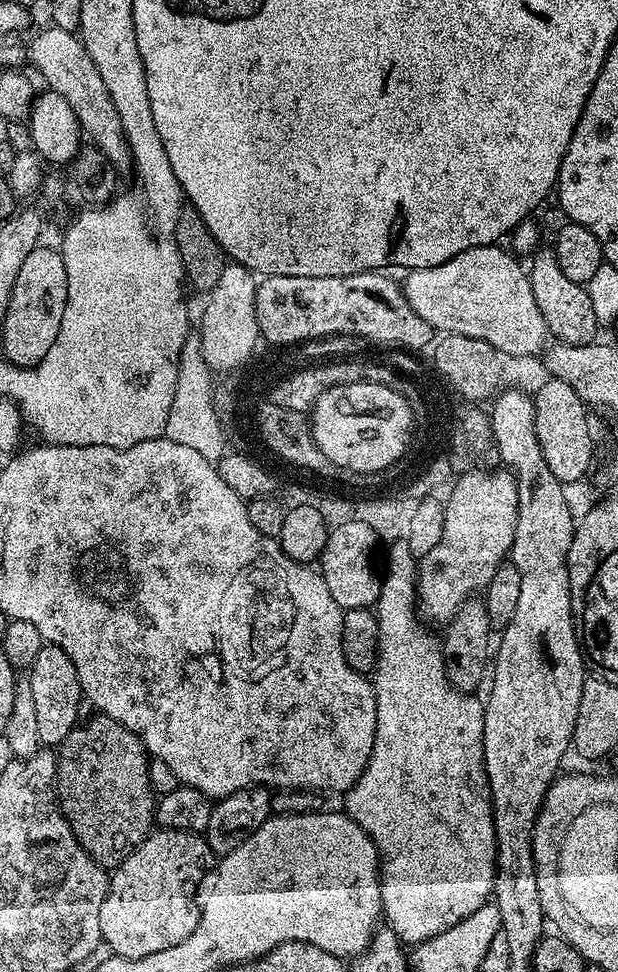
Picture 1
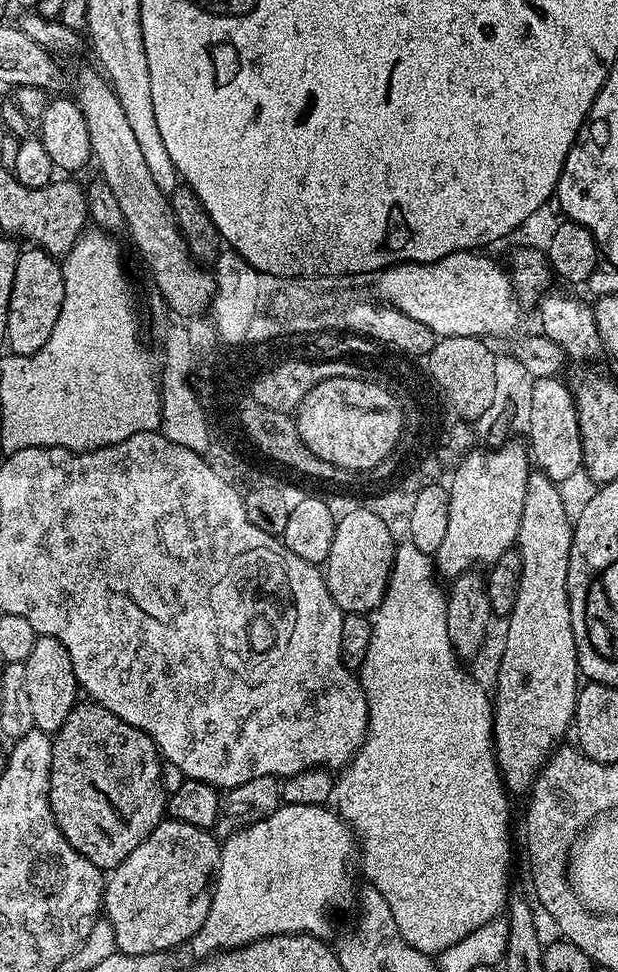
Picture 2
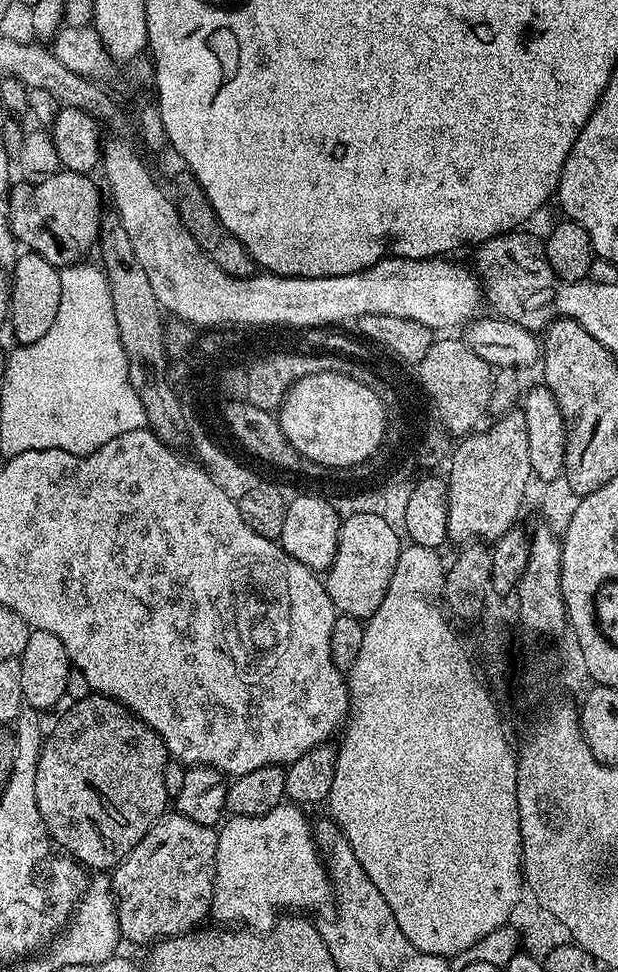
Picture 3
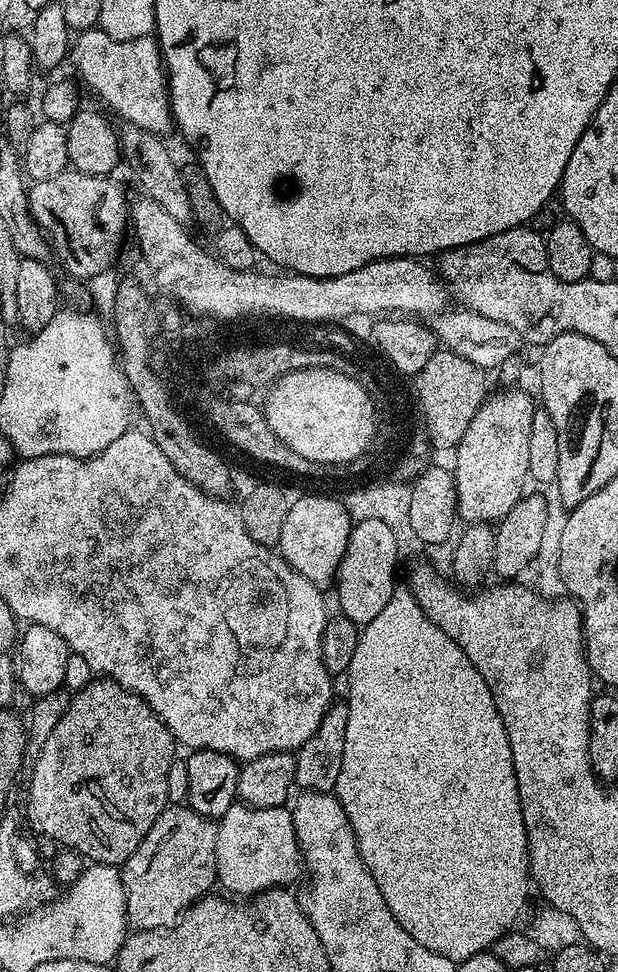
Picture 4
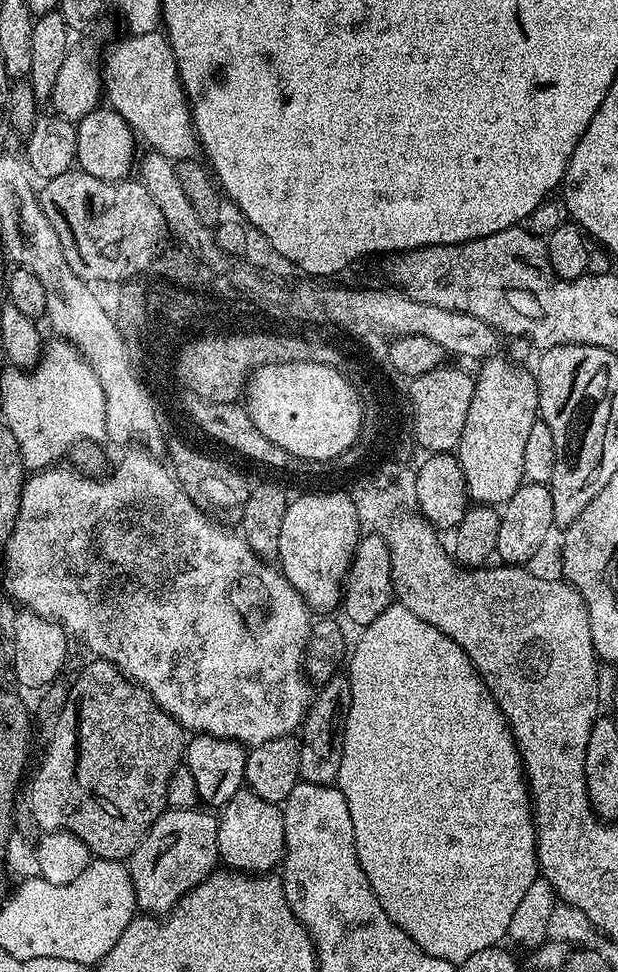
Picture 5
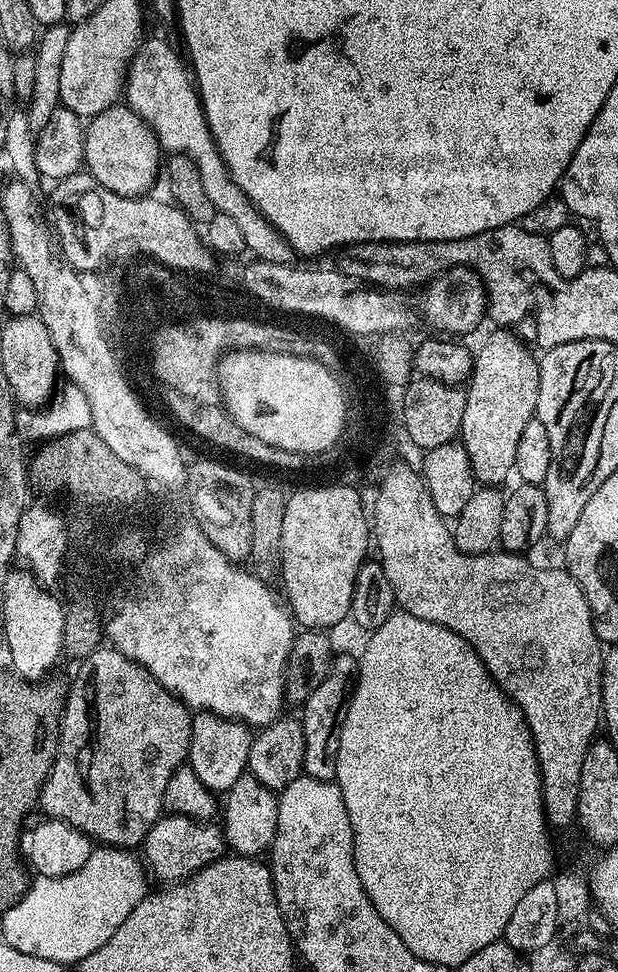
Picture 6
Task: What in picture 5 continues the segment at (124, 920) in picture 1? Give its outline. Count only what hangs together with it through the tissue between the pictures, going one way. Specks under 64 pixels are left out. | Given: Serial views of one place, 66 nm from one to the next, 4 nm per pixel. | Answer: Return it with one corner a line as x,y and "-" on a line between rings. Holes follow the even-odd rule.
199,807
168,808
156,819
146,838
142,838
126,861
134,882
136,906
141,913
157,918
167,916
190,889
217,871
219,825
219,819
211,811

